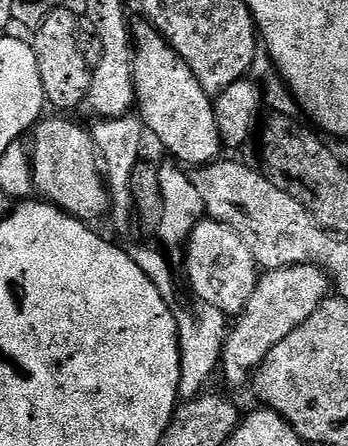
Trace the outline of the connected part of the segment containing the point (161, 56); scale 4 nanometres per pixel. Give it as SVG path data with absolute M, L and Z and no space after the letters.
M148 21L134 22L133 32L133 88L135 111L144 130L149 131L170 151L178 164L189 169L207 167L218 162L223 148L219 125L215 125L213 99L191 73L191 69L171 49L171 45Z

